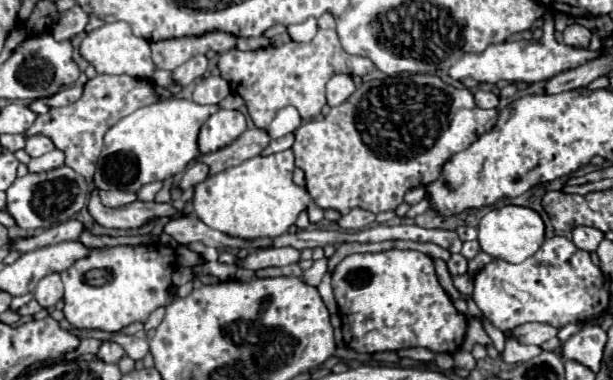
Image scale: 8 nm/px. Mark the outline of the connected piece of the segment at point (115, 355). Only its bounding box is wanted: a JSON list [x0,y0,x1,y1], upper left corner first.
[97,341,125,363]

